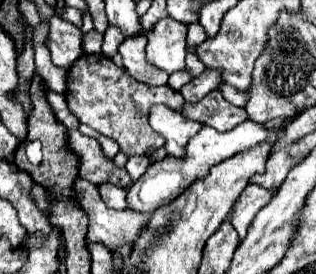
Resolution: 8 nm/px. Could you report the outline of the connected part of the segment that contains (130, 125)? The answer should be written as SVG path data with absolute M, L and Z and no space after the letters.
M82 55L74 61L68 71L68 89L66 89L68 109L80 119L80 123L96 129L98 133L114 139L120 145L120 151L126 155L144 155L146 149L158 149L164 145L164 137L160 137L148 125L148 109L154 103L162 103L172 111L180 111L184 99L178 91L164 87L152 87L128 77L124 69L120 69L112 59L104 55Z

